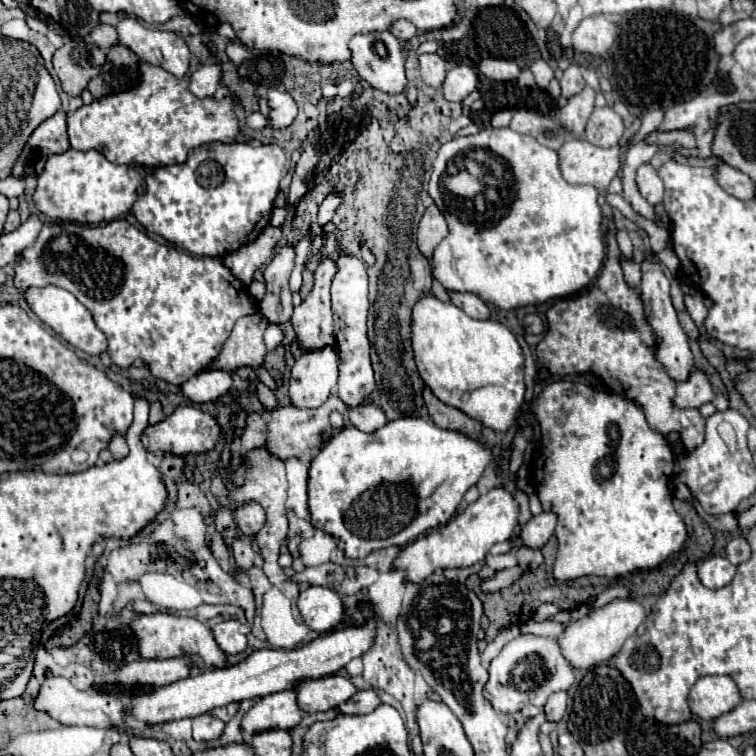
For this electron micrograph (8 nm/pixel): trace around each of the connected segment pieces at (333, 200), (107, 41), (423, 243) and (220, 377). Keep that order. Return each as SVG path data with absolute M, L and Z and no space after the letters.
M331 193L331 195L319 205L319 225L321 225L321 227L325 227L325 225L331 221L331 217L333 217L333 213L335 213L335 209L337 209L339 203L341 203L341 195Z
M99 23L93 33L91 33L91 41L101 47L103 51L107 51L109 47L113 47L117 43L117 29L113 25L105 25L105 23Z
M437 205L427 207L417 229L417 247L427 261L431 261L435 247L445 239L445 235L447 235L445 217L437 209Z
M205 369L181 385L181 393L193 403L215 401L233 385L233 377L225 369Z

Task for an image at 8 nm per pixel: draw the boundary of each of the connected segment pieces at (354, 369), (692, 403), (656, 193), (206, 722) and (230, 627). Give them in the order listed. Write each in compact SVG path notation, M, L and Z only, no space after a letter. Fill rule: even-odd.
M343 255L337 259L337 273L331 285L331 303L333 303L333 323L337 345L341 353L339 365L339 385L337 395L349 407L357 407L369 399L375 391L373 369L369 361L369 339L367 339L367 311L369 311L369 293L367 293L367 269L359 257Z
M693 369L685 381L679 381L673 403L677 407L701 407L713 401L713 385L701 369Z
M645 163L645 165L641 165L637 169L637 187L639 187L641 195L651 205L661 203L661 199L663 199L663 181L649 163Z
M203 713L199 717L193 717L193 739L197 741L211 741L217 739L223 733L225 723L211 713Z
M233 619L217 623L213 627L213 637L225 655L241 653L247 647L247 637L243 633L239 633L239 623Z

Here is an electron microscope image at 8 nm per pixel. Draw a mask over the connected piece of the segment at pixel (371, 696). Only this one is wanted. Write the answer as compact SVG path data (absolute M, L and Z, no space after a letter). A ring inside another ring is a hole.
M359 689L349 701L339 705L339 711L345 715L365 715L371 713L381 703L381 697L373 689Z

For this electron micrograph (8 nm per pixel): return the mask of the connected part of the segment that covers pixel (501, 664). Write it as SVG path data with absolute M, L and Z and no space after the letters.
M521 633L519 637L511 639L491 661L489 681L485 685L485 699L489 699L497 711L515 713L521 711L525 705L543 707L551 693L567 691L573 681L573 667L561 655L557 639Z

